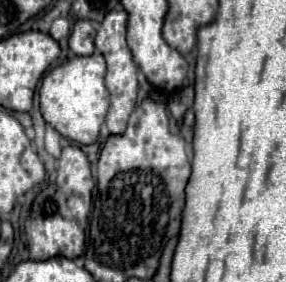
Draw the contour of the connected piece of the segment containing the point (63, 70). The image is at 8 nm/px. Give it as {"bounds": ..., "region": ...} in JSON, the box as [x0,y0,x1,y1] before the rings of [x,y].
{"bounds":[39,51,109,145],"region":[[[95,51],[89,57],[73,57],[63,65],[57,65],[51,73],[45,75],[39,89],[43,119],[53,129],[57,129],[65,139],[83,145],[95,143],[109,109],[109,91],[103,85],[103,77],[105,77],[105,59],[99,51]]]}

